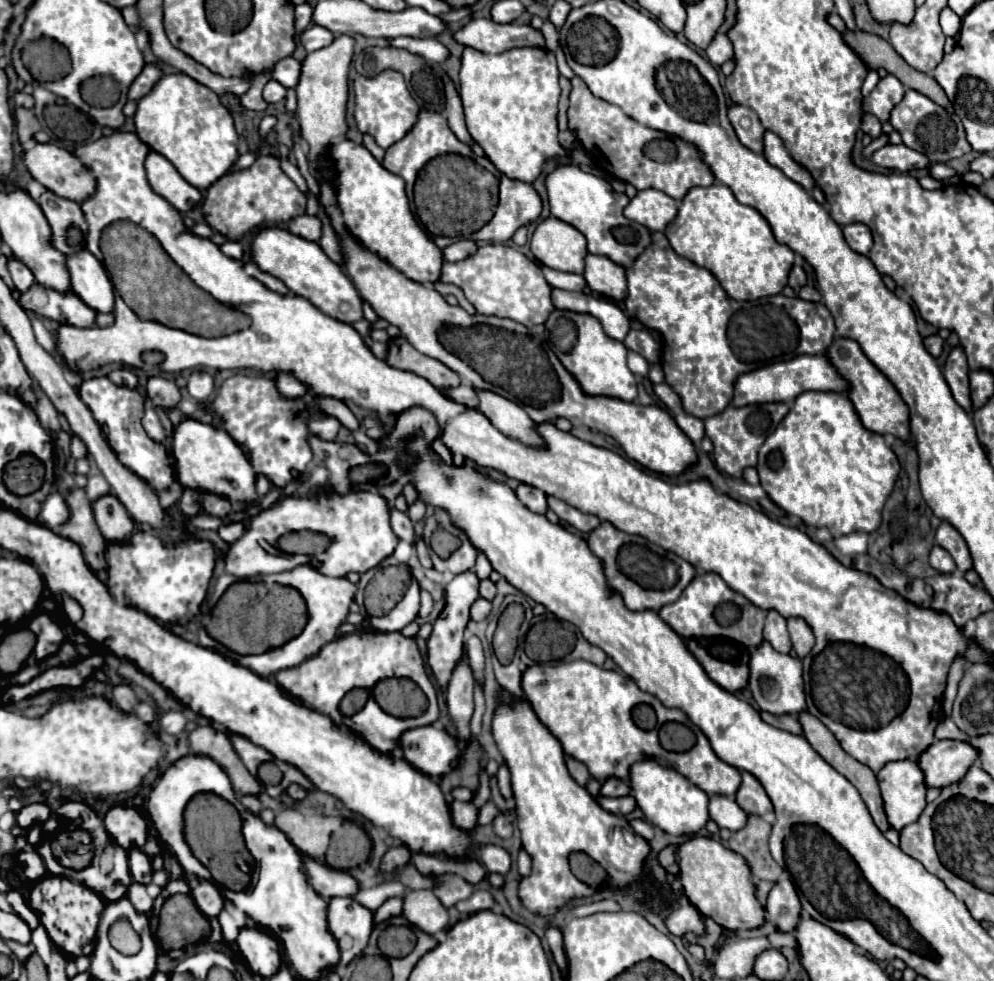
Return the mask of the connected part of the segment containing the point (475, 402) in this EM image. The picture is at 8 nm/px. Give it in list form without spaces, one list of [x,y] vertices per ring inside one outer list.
[[[457,386],[457,388],[451,388],[449,392],[447,392],[455,402],[459,402],[459,404],[463,404],[463,406],[467,406],[467,408],[479,408],[479,398],[477,398],[477,392],[471,388],[471,386]]]

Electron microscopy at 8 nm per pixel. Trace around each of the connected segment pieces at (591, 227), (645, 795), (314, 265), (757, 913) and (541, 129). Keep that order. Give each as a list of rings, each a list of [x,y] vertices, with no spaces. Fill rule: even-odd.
[[[561,162],[559,168],[555,168],[547,176],[545,184],[547,184],[547,192],[549,192],[551,214],[555,218],[575,226],[587,238],[587,248],[591,254],[605,256],[623,268],[631,268],[631,260],[635,260],[635,256],[639,256],[639,252],[643,252],[643,248],[647,248],[647,244],[651,244],[651,232],[645,226],[623,216],[623,208],[629,204],[629,198],[625,194],[615,192],[611,188],[611,184],[607,182],[607,178],[599,178],[595,174],[583,172],[581,168],[577,168],[573,164]],[[617,228],[633,228],[637,232],[639,240],[635,244],[619,242],[615,236]]]
[[[653,760],[635,762],[629,770],[629,782],[637,806],[643,810],[649,824],[659,826],[663,832],[673,836],[693,836],[705,828],[709,820],[707,812],[707,794],[689,782],[685,776],[671,768],[663,768]]]
[[[265,228],[259,234],[255,234],[253,238],[253,262],[269,272],[271,276],[279,278],[281,282],[287,284],[287,288],[297,294],[307,298],[309,302],[313,302],[323,314],[341,320],[345,324],[353,324],[357,320],[363,318],[363,300],[359,296],[359,292],[355,290],[353,282],[345,276],[345,272],[341,270],[339,264],[335,264],[317,242],[305,240],[301,236],[295,236],[287,230],[281,228]],[[347,302],[349,310],[341,312],[339,306]]]
[[[691,838],[679,846],[677,862],[681,868],[681,886],[689,902],[703,916],[713,918],[727,930],[753,930],[765,924],[765,908],[757,900],[751,870],[743,856],[727,850],[713,838]]]
[[[475,48],[463,50],[463,64],[459,72],[459,95],[463,100],[465,120],[473,140],[485,150],[485,156],[495,164],[499,172],[511,180],[535,182],[541,174],[541,166],[555,158],[567,156],[567,150],[557,140],[557,104],[561,96],[559,70],[555,54],[545,48],[511,48],[503,54],[483,54]]]

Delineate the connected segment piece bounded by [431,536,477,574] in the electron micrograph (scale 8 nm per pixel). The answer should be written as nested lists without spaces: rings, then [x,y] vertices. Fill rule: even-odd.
[[[465,536],[461,538],[461,546],[447,560],[441,560],[437,554],[431,554],[433,568],[437,572],[451,572],[451,574],[461,574],[471,570],[475,566],[475,558],[477,550],[471,546],[471,542]]]

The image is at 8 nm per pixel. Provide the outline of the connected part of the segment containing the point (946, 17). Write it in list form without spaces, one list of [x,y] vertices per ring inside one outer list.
[[[945,8],[941,12],[941,28],[945,36],[957,36],[961,28],[961,18],[951,8]]]

